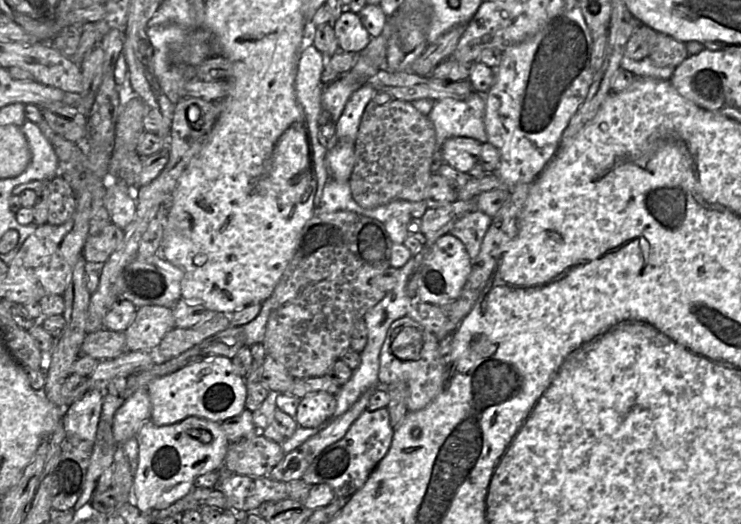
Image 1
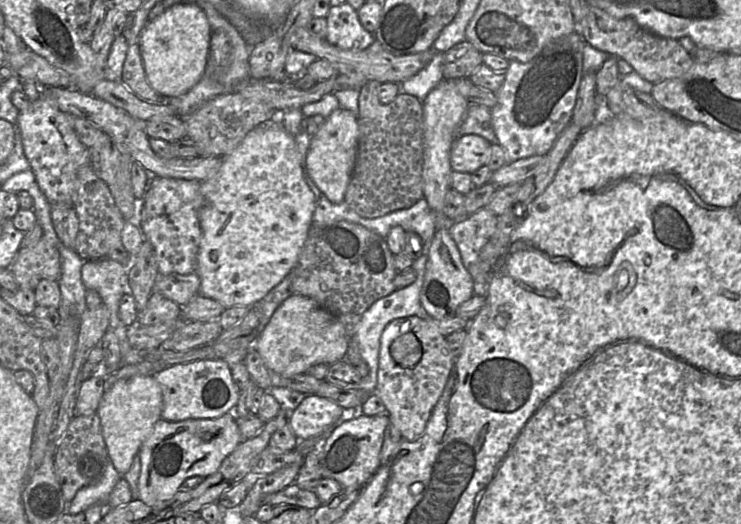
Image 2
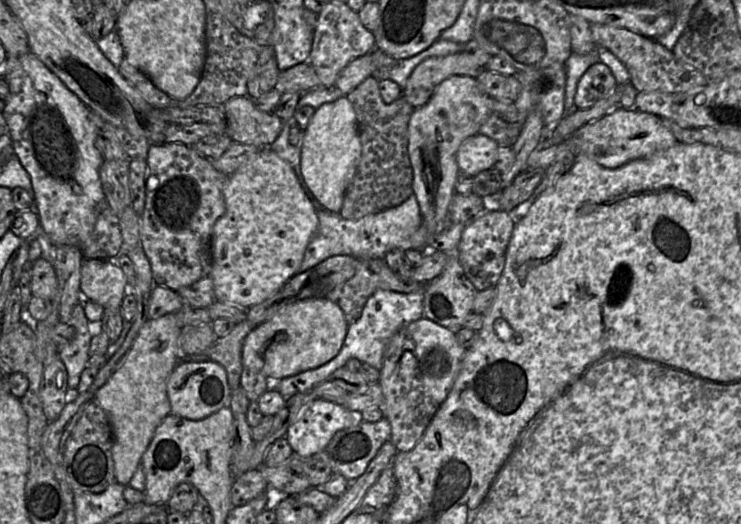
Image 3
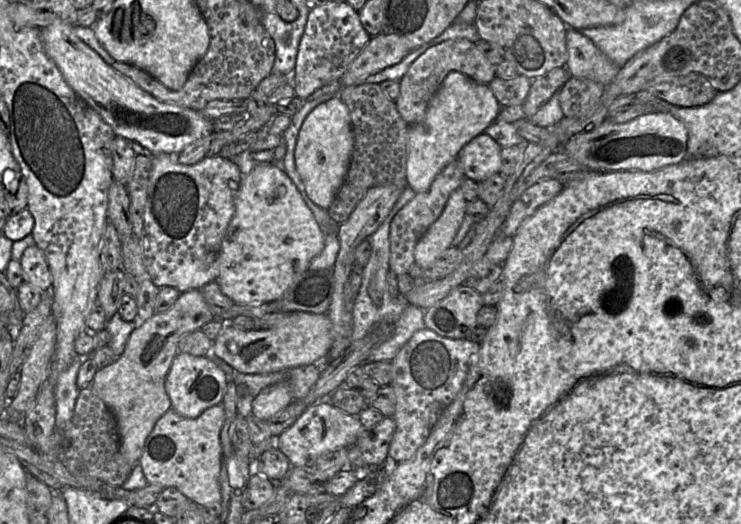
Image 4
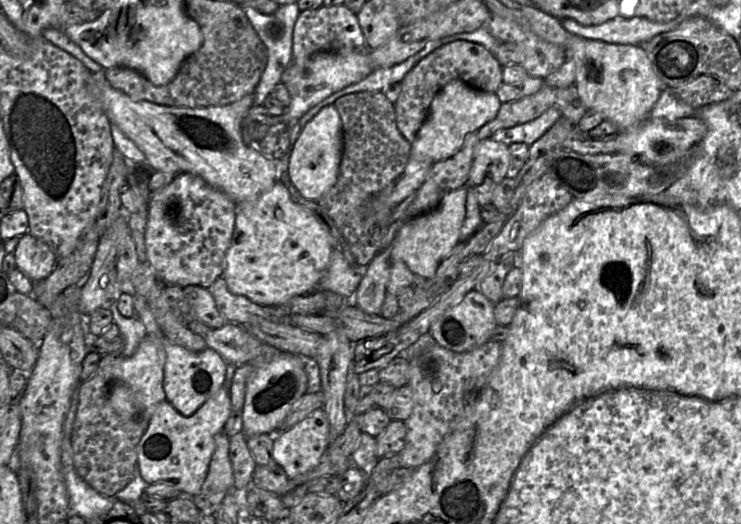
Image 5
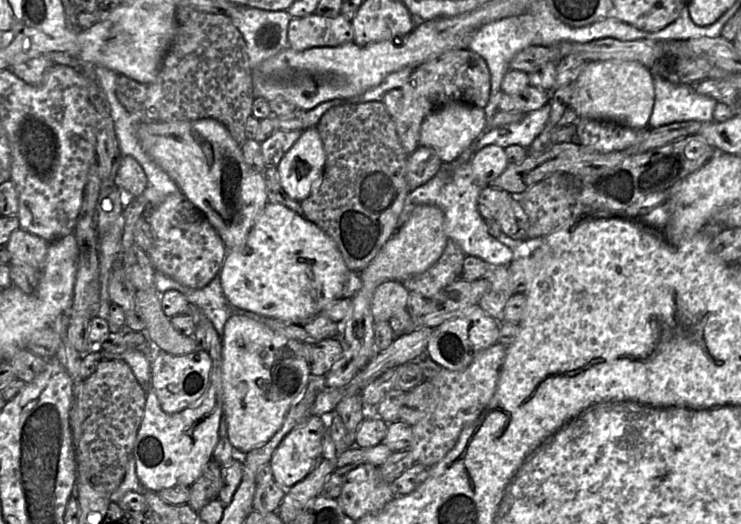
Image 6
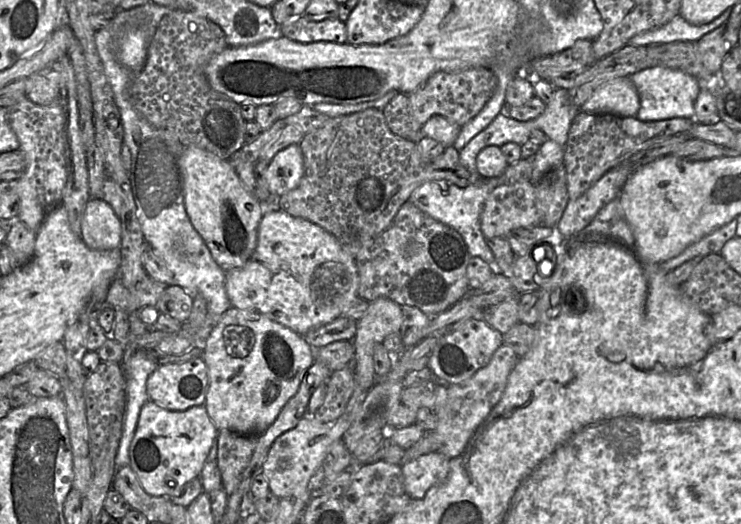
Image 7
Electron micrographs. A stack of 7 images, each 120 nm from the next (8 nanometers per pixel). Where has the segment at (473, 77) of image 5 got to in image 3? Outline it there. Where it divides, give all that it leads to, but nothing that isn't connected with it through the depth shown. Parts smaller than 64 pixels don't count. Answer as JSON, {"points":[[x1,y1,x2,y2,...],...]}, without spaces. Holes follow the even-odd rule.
{"points":[[464,51,429,57,412,71,402,96,416,109,429,101,438,85,446,78,452,75,477,78,485,69,474,63]]}

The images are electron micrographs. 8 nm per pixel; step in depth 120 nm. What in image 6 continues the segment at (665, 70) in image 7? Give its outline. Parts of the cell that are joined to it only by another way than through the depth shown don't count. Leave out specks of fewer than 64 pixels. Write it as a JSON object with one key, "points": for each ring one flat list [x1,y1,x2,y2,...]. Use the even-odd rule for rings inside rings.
{"points":[[654,73,653,82,655,101,649,120,650,128,682,121,713,120,718,101,699,94,694,85,673,83]]}

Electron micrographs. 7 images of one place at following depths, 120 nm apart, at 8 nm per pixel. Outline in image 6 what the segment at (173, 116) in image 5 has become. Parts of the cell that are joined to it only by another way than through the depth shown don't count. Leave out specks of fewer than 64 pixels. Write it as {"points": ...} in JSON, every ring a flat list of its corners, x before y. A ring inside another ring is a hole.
{"points":[[212,118,158,123,140,122,137,134,144,151,177,184,184,197,207,218,227,251,242,246,268,200,264,174,254,170,245,161,241,145,232,138,226,127]]}

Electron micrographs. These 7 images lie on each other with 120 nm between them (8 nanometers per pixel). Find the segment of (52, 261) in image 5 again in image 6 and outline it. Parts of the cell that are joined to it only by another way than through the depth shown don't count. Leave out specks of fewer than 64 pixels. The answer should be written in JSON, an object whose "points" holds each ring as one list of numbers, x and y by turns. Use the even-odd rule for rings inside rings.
{"points":[[19,227,5,244,11,261,19,262,41,270,48,249,48,243,40,237]]}

